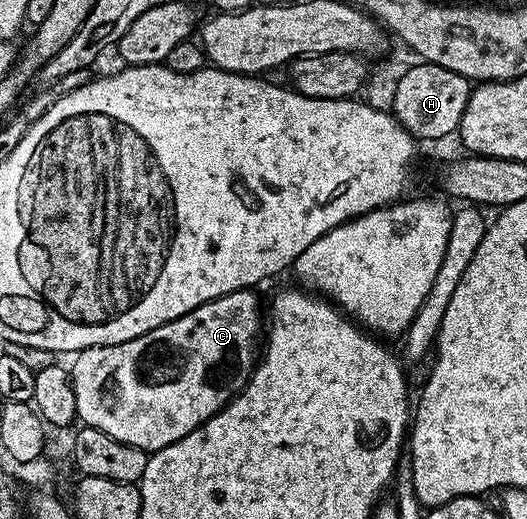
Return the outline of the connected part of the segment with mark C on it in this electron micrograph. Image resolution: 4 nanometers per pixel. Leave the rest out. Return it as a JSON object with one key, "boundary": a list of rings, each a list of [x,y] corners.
{"boundary":[[[252,288],[240,289],[203,303],[187,315],[171,319],[171,323],[163,323],[163,327],[155,327],[127,343],[81,350],[76,354],[77,362],[71,365],[78,418],[111,435],[111,439],[119,439],[119,443],[146,451],[167,447],[195,431],[240,394],[257,368],[263,325],[261,329],[261,301],[253,293],[256,292]]]}

